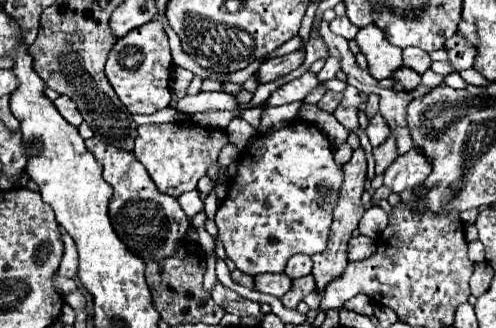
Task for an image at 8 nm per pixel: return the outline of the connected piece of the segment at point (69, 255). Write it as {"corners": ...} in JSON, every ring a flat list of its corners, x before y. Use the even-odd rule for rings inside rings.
{"corners":[[66,232,62,234,62,242,64,242,64,256,62,256,62,262,60,262,58,274,68,276,68,278,74,278,74,276,76,276,76,268,78,268,76,246,74,246,74,240,72,240]]}

